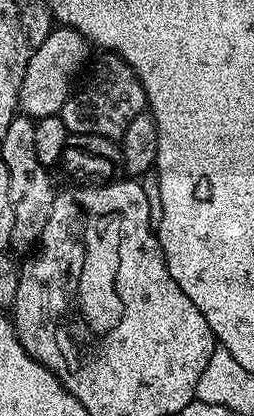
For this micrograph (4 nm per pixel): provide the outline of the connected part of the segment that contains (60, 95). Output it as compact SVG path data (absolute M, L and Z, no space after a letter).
M67 26L52 29L51 34L45 36L41 48L33 52L29 68L25 68L25 80L21 80L19 93L19 110L26 117L36 120L56 117L67 97L71 95L77 79L88 65L87 49L89 49L87 39L82 38L76 30L70 30Z

